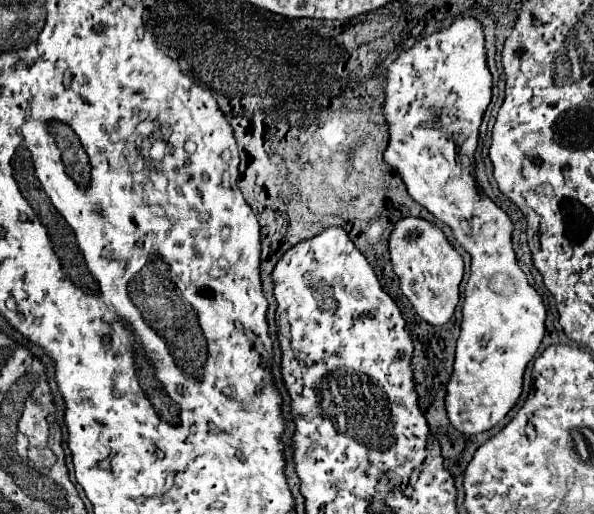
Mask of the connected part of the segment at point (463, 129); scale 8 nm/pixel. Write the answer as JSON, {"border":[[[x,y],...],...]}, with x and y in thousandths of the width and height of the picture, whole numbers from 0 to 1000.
{"border":[[[798,33],[768,37],[758,53],[741,56],[704,80],[694,95],[673,103],[650,126],[646,150],[646,232],[653,243],[653,290],[646,313],[667,329],[687,364],[690,383],[717,403],[734,426],[751,434],[781,488],[795,496],[791,543],[781,562],[778,644],[768,667],[761,733],[751,749],[751,804],[768,839],[805,846],[842,823],[879,768],[879,733],[889,702],[902,691],[912,656],[919,601],[912,578],[889,554],[886,535],[869,512],[862,484],[859,422],[805,368],[798,348],[798,294],[811,224],[828,193],[828,146],[818,126],[815,53]]]}

